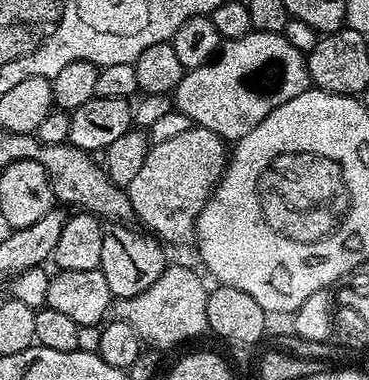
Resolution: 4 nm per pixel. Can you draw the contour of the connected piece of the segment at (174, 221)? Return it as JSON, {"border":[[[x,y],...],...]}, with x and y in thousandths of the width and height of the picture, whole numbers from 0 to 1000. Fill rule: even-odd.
{"border":[[[537,334],[477,355],[450,376],[412,379],[382,450],[371,450],[360,482],[339,492],[374,589],[434,637],[515,637],[528,611],[528,579],[572,516],[583,479],[604,463],[618,411],[621,392],[602,361]]]}

